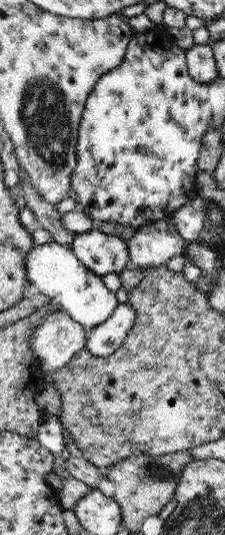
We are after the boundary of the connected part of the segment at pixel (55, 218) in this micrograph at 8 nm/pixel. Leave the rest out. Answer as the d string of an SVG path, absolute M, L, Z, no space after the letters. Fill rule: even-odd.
M28 179L22 181L20 187L22 187L24 197L26 197L26 203L23 206L28 207L34 213L35 218L50 232L55 242L70 248L74 236L78 233L68 231L63 227L61 224L62 214L56 210L56 205L48 203L38 194Z

